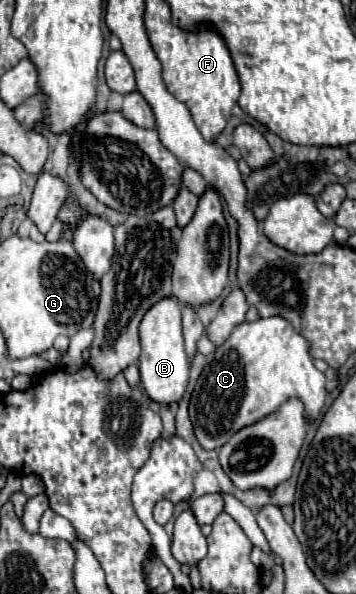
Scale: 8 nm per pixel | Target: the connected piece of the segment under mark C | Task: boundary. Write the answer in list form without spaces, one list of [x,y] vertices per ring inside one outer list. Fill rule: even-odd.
[[[281,315],[273,317],[261,317],[253,323],[241,323],[233,329],[231,337],[215,351],[213,361],[203,369],[191,397],[189,415],[191,423],[195,427],[195,435],[203,449],[217,449],[227,439],[243,429],[243,425],[251,425],[251,421],[259,421],[259,417],[265,417],[267,413],[273,413],[279,409],[283,401],[289,397],[299,397],[307,409],[307,417],[315,419],[321,413],[321,407],[325,403],[325,375],[315,369],[313,357],[309,351],[309,341],[295,331],[291,321],[287,321]]]

